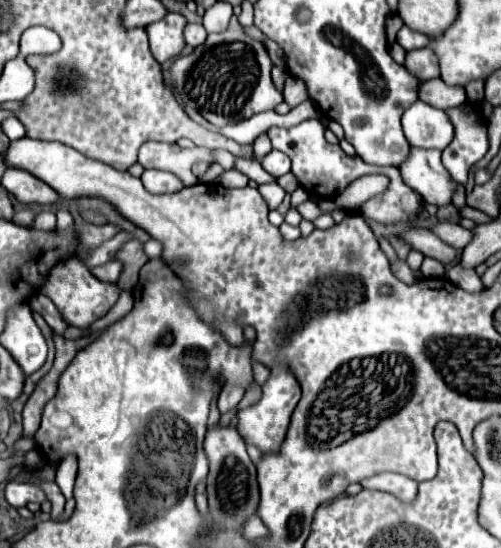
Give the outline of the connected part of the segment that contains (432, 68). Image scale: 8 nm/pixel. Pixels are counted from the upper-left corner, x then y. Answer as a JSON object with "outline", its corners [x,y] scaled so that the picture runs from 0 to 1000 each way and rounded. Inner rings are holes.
{"outline":[[[860,86],[816,93],[804,119],[808,119],[808,126],[816,126],[820,137],[832,137],[832,144],[840,144],[840,148],[876,141],[876,115],[872,115],[872,104]]]}

